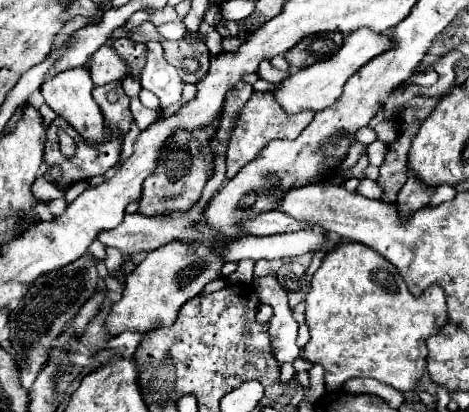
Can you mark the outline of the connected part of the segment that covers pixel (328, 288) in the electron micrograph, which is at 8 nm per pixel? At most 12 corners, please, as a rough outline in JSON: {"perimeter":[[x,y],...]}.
{"perimeter":[[342,242],[306,294],[328,390],[366,376],[418,392],[440,286],[414,298],[386,258]]}

